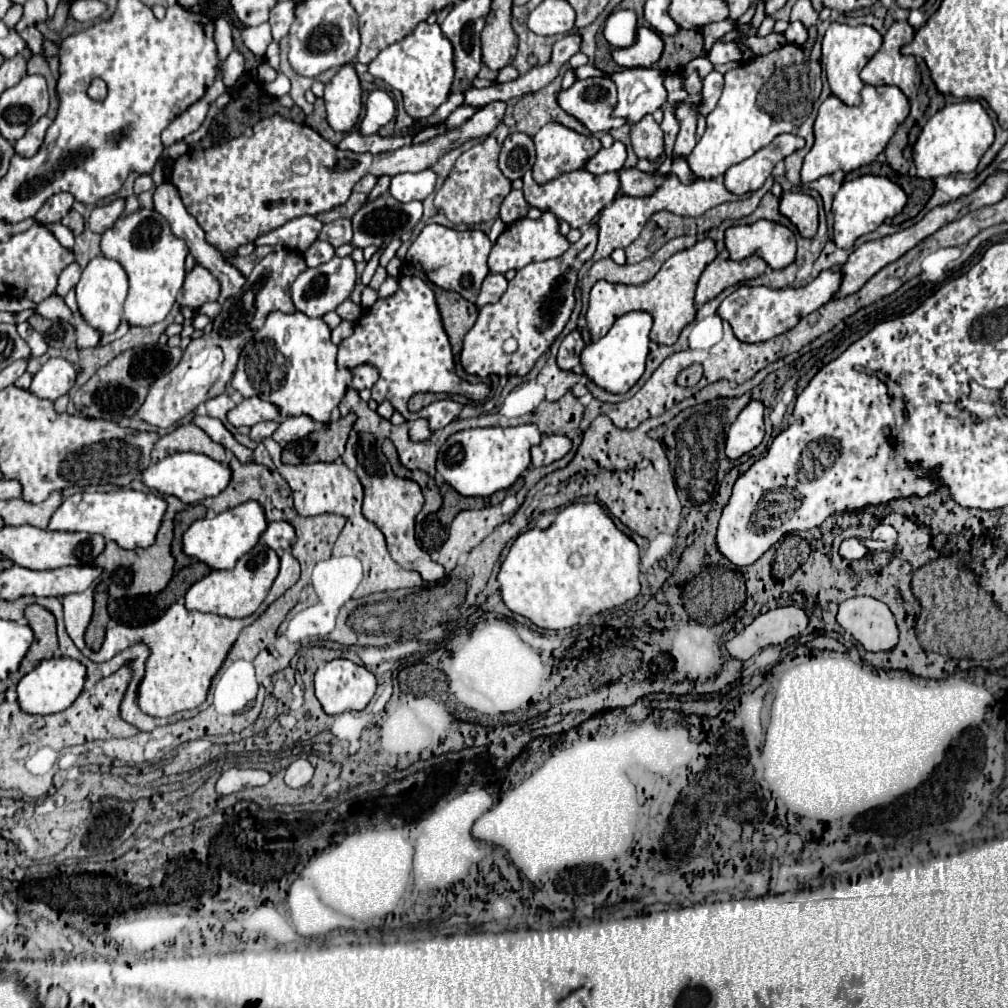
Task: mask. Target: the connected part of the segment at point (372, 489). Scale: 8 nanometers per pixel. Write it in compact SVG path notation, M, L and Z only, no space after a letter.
M352 431L346 441L346 451L342 455L342 461L348 469L354 469L354 473L358 475L358 479L364 487L362 513L368 521L374 521L378 525L378 529L384 533L392 559L404 569L418 571L426 583L440 581L446 575L444 567L438 565L436 561L432 561L430 555L420 547L414 537L414 519L424 505L424 497L422 497L418 483L410 481L410 479L400 479L392 473L390 463L382 455L382 451L376 443L376 437L372 433Z

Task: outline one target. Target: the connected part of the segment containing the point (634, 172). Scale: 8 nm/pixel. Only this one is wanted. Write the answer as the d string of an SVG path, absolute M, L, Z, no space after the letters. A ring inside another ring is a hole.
M624 169L620 175L620 189L630 197L650 197L658 191L660 183L656 173L644 173L640 169Z

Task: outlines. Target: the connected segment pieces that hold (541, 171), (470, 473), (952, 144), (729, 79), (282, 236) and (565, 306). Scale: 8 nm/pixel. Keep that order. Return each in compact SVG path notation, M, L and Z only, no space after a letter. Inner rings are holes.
M544 125L534 135L536 163L532 175L538 183L546 183L558 173L580 169L586 157L592 157L600 149L600 141L594 135L578 135L564 125Z
M536 425L518 427L484 427L466 429L448 437L438 453L436 469L448 485L466 497L488 497L500 489L508 489L520 473L530 465L530 447L538 445L542 433Z
M960 101L946 105L924 125L918 141L912 149L912 161L916 165L916 177L934 179L950 173L970 173L978 167L980 157L994 141L994 125L986 109L978 101Z
M784 45L768 55L758 55L728 71L724 81L724 91L716 109L706 117L706 131L688 157L692 173L706 181L724 175L732 165L752 157L776 135L794 133L812 111L808 55L800 45Z
M314 215L296 217L294 221L288 221L286 225L258 237L254 245L282 245L286 249L304 253L312 245L312 241L318 239L322 227L322 221L318 221Z
M590 225L580 241L570 245L570 249L560 257L530 263L518 269L516 277L508 283L508 289L504 291L500 301L482 307L474 327L466 333L462 349L464 371L478 377L526 375L534 367L534 363L552 347L556 337L562 333L566 321L570 319L576 301L574 289L578 281L578 271L594 255L596 241L598 229L596 225ZM510 337L518 341L518 349L506 355L502 351L502 345Z

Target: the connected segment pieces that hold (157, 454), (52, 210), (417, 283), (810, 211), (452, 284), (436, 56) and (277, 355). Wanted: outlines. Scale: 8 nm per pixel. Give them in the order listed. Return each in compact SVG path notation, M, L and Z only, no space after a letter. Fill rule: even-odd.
M194 423L180 425L172 433L160 437L152 449L152 463L158 463L160 459L164 459L172 453L178 453L178 451L196 451L196 453L212 457L214 461L224 463L224 447L214 443Z
M58 193L54 197L50 197L50 201L46 201L46 205L42 205L42 209L36 213L36 221L42 225L52 225L52 223L60 223L64 215L68 215L68 211L72 209L74 197L70 197L70 193Z
M400 277L398 291L388 299L378 299L356 321L354 333L338 345L338 365L352 367L366 363L376 367L380 373L372 389L372 399L376 403L390 401L406 421L430 417L428 409L418 413L408 411L406 403L414 393L458 393L472 403L482 403L490 395L488 385L470 385L456 375L452 347L442 327L434 293L420 277Z
M784 193L780 197L780 213L788 217L802 237L814 237L818 229L818 205L806 193Z
M426 225L422 233L416 237L416 241L410 245L406 259L418 261L426 273L426 277L446 291L456 291L466 301L476 301L482 281L486 279L488 271L488 255L492 249L492 241L488 235L480 229L468 229L468 231L456 231L442 225Z
M422 21L412 35L386 47L368 65L368 73L376 79L386 81L392 89L398 89L402 93L404 109L412 119L426 119L450 95L450 85L454 79L452 45L446 41L446 37L442 37L442 31L436 23L428 25Z
M274 311L268 315L264 327L254 333L252 341L248 341L242 363L238 363L236 373L230 381L230 385L242 393L242 397L260 397L268 399L270 403L280 407L280 413L290 417L290 415L310 415L314 421L328 421L332 409L338 407L340 399L344 397L352 373L348 369L338 369L336 367L336 347L330 341L330 327L322 317L306 317L304 313L282 313ZM240 365L244 367L246 377L240 377Z

